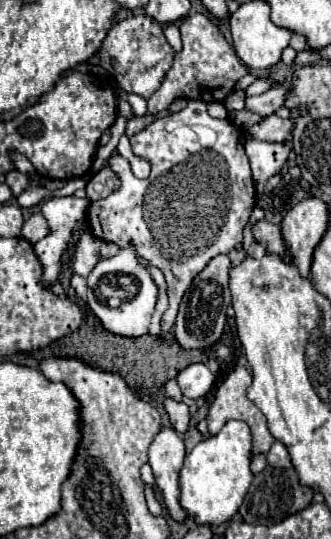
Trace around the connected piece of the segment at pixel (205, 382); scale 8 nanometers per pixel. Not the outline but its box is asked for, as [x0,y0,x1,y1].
[176,363,214,399]

